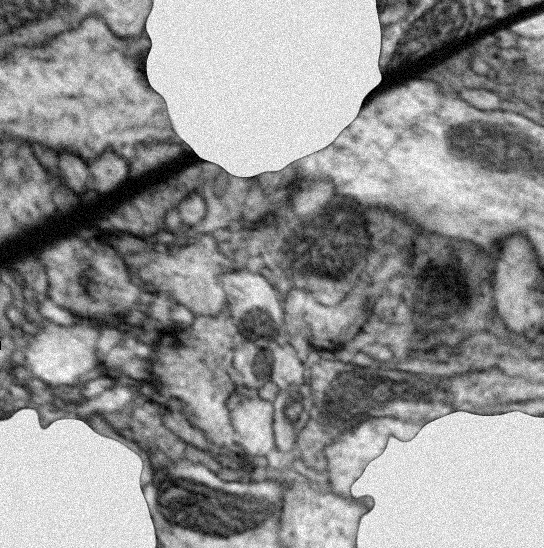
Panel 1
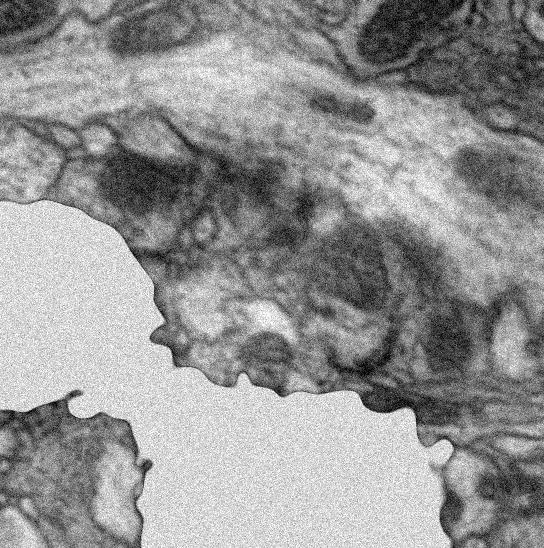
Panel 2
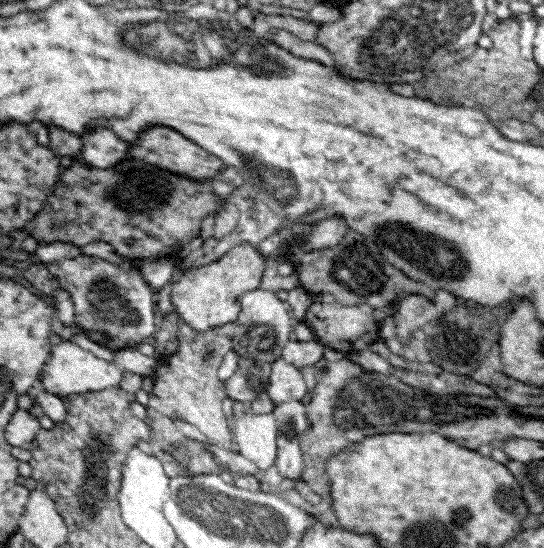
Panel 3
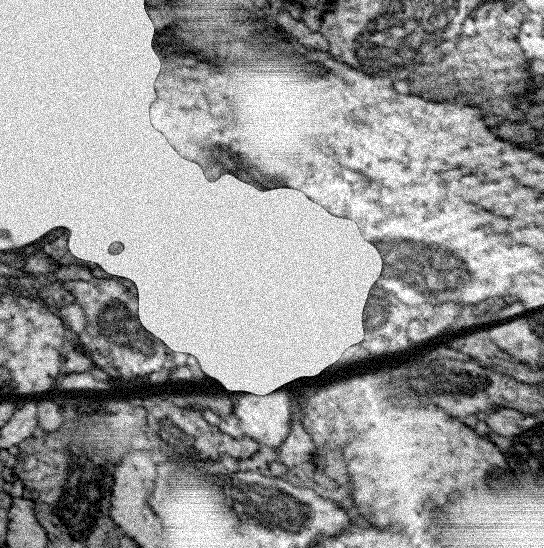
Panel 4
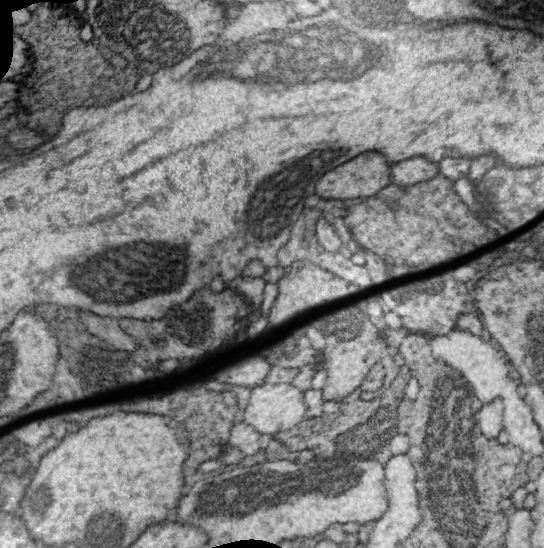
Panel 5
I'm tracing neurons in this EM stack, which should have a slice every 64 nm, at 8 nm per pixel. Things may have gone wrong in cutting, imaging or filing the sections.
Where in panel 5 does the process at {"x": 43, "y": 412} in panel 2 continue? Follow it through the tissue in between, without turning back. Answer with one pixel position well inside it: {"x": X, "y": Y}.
{"x": 490, "y": 418}

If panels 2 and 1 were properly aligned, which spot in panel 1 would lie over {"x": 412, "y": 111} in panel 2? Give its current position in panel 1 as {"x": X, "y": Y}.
{"x": 405, "y": 96}

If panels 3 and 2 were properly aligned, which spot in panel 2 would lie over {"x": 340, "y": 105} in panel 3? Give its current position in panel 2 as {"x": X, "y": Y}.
{"x": 341, "y": 95}

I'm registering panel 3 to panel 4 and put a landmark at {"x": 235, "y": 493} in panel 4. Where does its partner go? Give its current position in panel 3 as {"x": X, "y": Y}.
{"x": 238, "y": 513}

